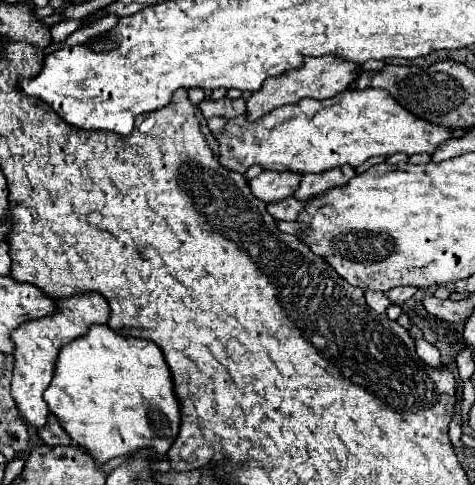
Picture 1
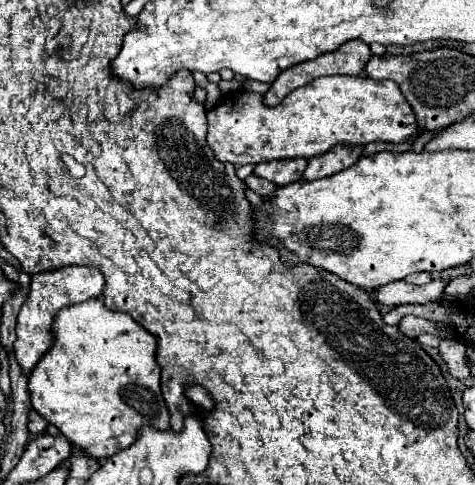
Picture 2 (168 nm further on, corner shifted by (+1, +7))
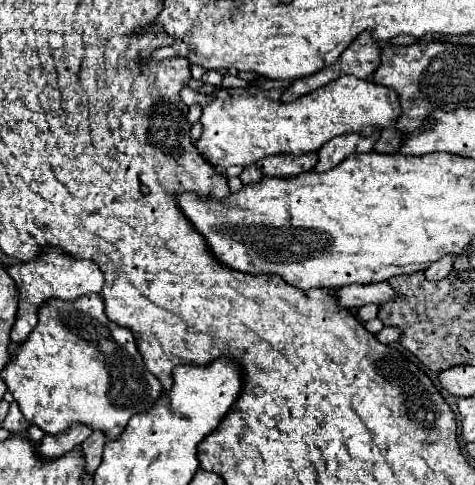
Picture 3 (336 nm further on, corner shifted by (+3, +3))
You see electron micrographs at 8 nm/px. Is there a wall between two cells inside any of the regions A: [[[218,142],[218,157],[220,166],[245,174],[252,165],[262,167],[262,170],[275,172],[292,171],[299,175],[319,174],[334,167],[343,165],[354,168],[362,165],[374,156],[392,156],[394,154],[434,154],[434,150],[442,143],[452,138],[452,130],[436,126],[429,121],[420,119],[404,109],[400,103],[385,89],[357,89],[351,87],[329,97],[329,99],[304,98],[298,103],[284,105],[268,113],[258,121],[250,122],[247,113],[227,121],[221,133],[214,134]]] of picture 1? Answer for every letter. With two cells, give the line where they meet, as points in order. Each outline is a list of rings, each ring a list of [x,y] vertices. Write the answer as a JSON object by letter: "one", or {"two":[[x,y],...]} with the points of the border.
{"A":"one"}

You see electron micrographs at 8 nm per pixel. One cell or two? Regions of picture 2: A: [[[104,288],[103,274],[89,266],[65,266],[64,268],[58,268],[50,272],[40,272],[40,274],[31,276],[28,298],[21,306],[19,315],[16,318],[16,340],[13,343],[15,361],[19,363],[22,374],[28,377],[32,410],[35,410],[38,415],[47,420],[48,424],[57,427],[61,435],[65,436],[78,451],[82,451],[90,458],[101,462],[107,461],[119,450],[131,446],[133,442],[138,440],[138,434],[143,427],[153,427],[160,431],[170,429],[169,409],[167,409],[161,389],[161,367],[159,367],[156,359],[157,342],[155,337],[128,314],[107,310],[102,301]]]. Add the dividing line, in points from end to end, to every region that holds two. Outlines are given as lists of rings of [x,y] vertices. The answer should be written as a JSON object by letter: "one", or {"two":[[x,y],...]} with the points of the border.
{"A":{"two":[[101,299],[92,298],[66,305],[56,314],[52,346],[34,365],[28,377]]}}

